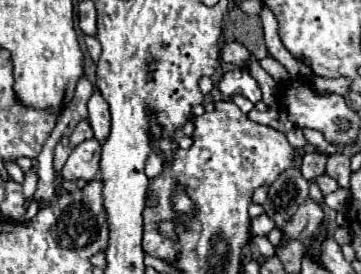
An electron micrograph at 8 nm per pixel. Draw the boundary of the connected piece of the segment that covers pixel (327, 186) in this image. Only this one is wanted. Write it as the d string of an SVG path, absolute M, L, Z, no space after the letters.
M324 173L324 175L318 175L318 177L314 179L314 181L316 181L316 185L320 187L322 195L328 195L328 193L334 193L334 191L338 189L338 183L336 183L336 181L334 181L334 179L330 177L330 175L326 175L326 173Z

